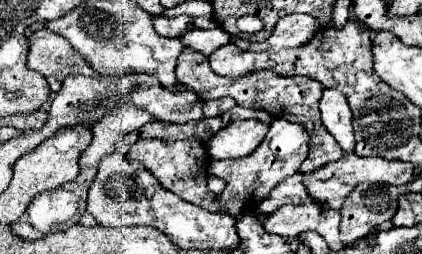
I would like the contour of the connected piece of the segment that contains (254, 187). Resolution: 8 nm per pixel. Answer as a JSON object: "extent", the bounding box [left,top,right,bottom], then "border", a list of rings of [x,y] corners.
{"extent":[207,119,309,217],"border":[[[275,119],[269,127],[269,133],[261,141],[259,149],[255,149],[255,153],[249,153],[247,157],[239,157],[235,161],[213,161],[207,171],[227,181],[225,191],[219,193],[219,203],[225,205],[227,213],[235,217],[241,213],[241,209],[263,201],[263,197],[267,197],[267,193],[271,193],[271,189],[279,181],[295,175],[299,171],[299,165],[307,159],[307,155],[309,155],[307,129],[303,129],[303,125],[299,123]]]}

